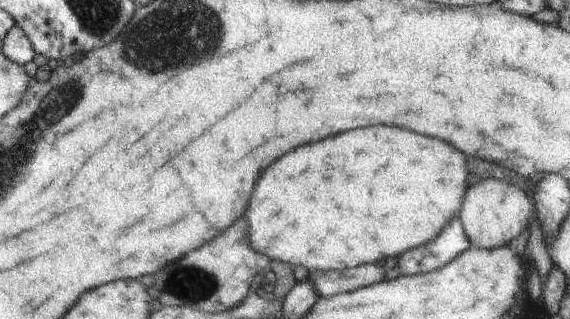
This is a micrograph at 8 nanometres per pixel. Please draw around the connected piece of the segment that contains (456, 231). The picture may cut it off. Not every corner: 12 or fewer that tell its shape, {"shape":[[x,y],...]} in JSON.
{"shape":[[456,215],[392,264],[401,275],[442,268],[471,246]]}

